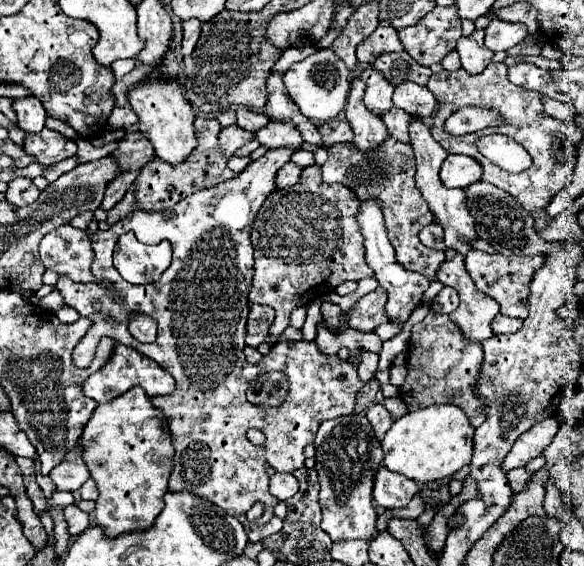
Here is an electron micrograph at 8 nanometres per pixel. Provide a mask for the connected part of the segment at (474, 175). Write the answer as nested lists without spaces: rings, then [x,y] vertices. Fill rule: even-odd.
[[[448,154],[448,158],[440,168],[440,180],[448,188],[466,188],[472,182],[480,180],[480,176],[482,176],[482,168],[470,156]]]

